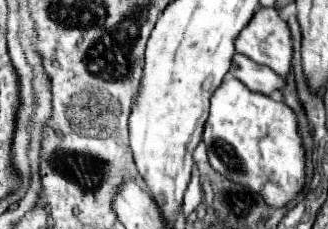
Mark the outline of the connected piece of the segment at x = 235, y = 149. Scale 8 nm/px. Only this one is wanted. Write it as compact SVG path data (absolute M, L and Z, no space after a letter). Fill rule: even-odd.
M225 77L221 87L213 93L203 141L209 151L209 163L217 173L237 185L259 193L263 201L267 201L267 205L273 205L275 209L289 205L305 187L305 149L297 129L297 115L285 103L275 101L263 93L249 91L235 77Z

